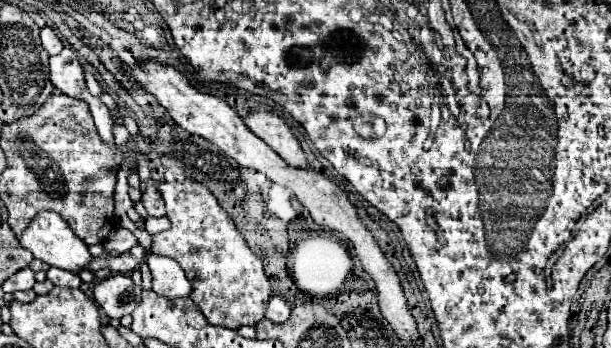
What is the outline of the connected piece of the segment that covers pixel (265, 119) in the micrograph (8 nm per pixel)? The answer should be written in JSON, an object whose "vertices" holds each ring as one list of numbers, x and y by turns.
{"vertices":[[251,111,245,117,245,123,259,139,263,139,273,151,277,151,277,155,281,155,285,163,293,167,309,169,309,161,297,137,291,133,289,125,281,117,267,111]]}

